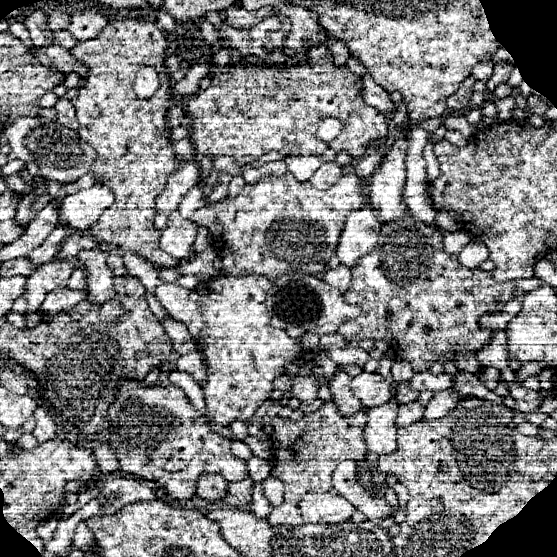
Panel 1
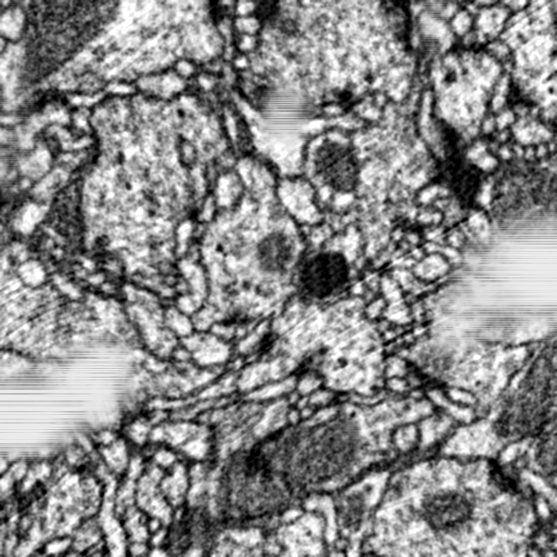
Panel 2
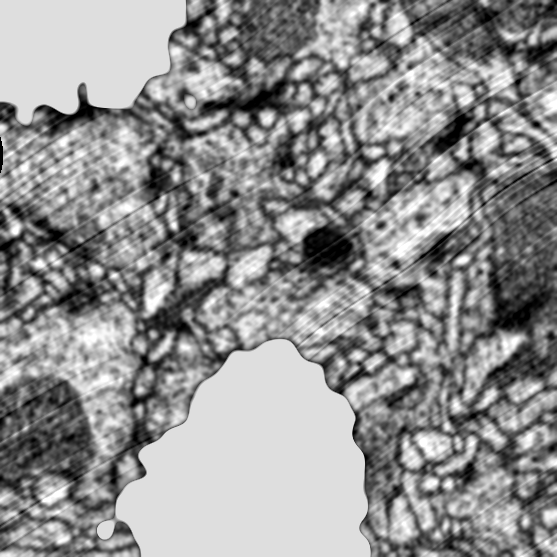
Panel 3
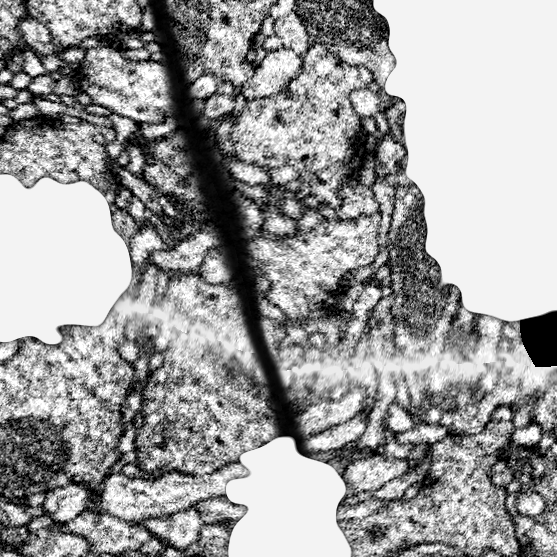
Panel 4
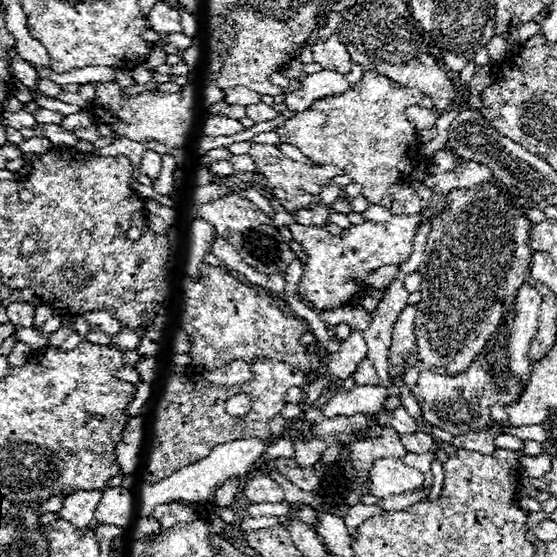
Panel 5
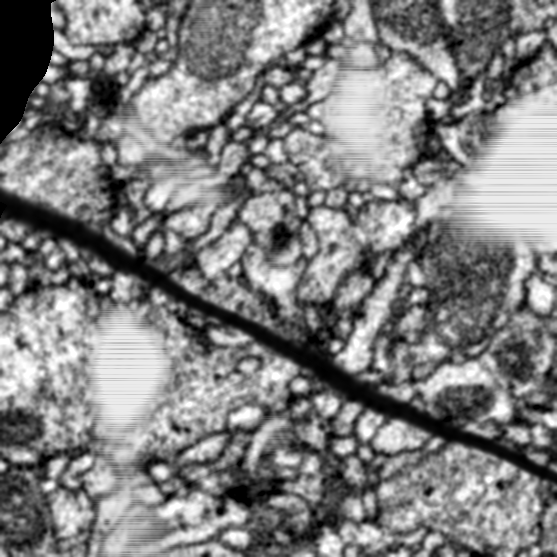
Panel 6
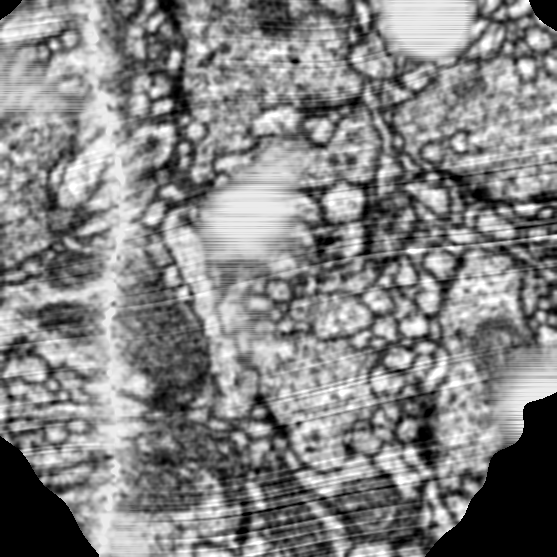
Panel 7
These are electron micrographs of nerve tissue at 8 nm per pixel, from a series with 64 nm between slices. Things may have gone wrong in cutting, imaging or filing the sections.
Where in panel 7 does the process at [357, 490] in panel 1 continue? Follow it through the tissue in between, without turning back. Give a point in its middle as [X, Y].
[405, 480]

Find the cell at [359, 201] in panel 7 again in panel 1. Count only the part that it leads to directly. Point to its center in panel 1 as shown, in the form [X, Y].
[358, 236]

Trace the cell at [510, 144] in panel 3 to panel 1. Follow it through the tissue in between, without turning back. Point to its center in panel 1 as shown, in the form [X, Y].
[213, 487]

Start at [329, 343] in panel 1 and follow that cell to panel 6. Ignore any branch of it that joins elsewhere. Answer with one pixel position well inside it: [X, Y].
[337, 198]

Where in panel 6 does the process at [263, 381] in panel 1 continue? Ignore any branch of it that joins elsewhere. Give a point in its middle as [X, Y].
[381, 224]

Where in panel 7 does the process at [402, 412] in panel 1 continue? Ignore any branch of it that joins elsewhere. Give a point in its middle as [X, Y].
[400, 358]

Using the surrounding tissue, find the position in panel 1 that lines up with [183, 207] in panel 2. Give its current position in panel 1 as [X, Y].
[288, 145]

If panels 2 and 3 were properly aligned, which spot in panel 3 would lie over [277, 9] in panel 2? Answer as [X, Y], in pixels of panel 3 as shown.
[76, 237]

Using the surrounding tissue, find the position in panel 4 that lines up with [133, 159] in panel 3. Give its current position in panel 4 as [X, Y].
[86, 157]

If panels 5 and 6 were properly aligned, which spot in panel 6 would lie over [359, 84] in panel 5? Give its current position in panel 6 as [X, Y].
[384, 61]

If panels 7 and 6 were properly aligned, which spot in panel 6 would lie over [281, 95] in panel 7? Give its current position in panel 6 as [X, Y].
[205, 354]

